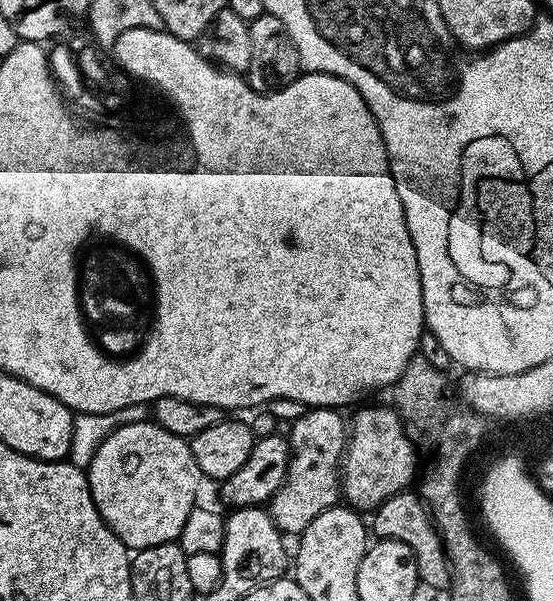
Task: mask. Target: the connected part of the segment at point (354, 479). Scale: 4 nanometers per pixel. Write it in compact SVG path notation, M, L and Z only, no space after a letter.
M390 406L387 407L363 407L352 419L349 419L347 450L343 452L341 464L341 495L355 509L364 509L363 507L374 509L398 491L408 490L417 479L415 447L407 436L408 428L400 419L399 412Z

